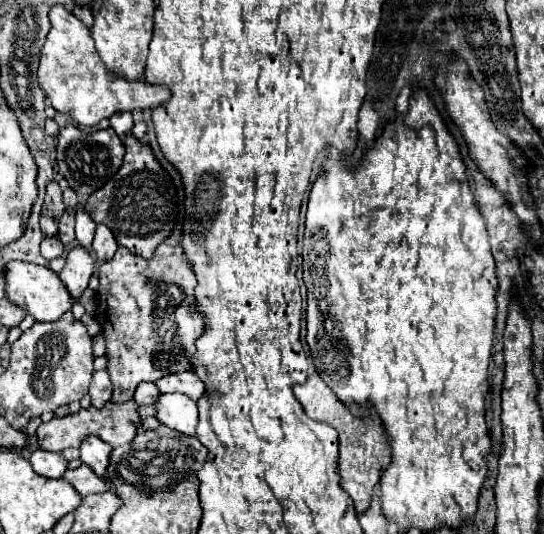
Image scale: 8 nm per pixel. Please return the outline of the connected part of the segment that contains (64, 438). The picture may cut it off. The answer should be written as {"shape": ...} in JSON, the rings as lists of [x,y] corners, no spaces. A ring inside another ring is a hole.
{"shape":[[[136,401],[106,403],[102,409],[96,409],[96,407],[80,409],[78,413],[72,413],[66,417],[54,417],[48,423],[42,423],[38,427],[38,445],[44,451],[64,451],[68,447],[80,447],[84,437],[96,435],[102,441],[110,443],[112,447],[118,447],[132,441],[132,437],[136,437],[138,427],[140,427],[140,413],[138,413]]]}

